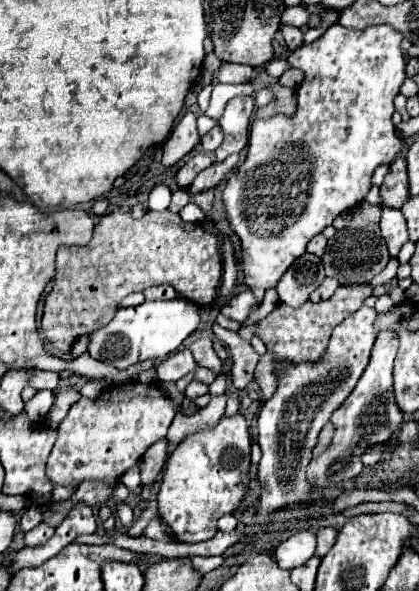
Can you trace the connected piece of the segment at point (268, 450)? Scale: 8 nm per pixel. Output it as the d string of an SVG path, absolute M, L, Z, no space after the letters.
M360 307L356 313L348 315L340 325L336 325L324 357L320 357L316 363L276 361L280 367L276 393L258 413L258 445L262 449L262 459L258 465L258 477L262 483L260 515L266 515L282 505L308 505L316 499L312 493L316 487L306 483L306 465L310 463L312 447L316 445L320 429L328 423L332 411L338 409L352 393L368 363L376 339L376 329L372 327L374 319L376 311L370 307Z

